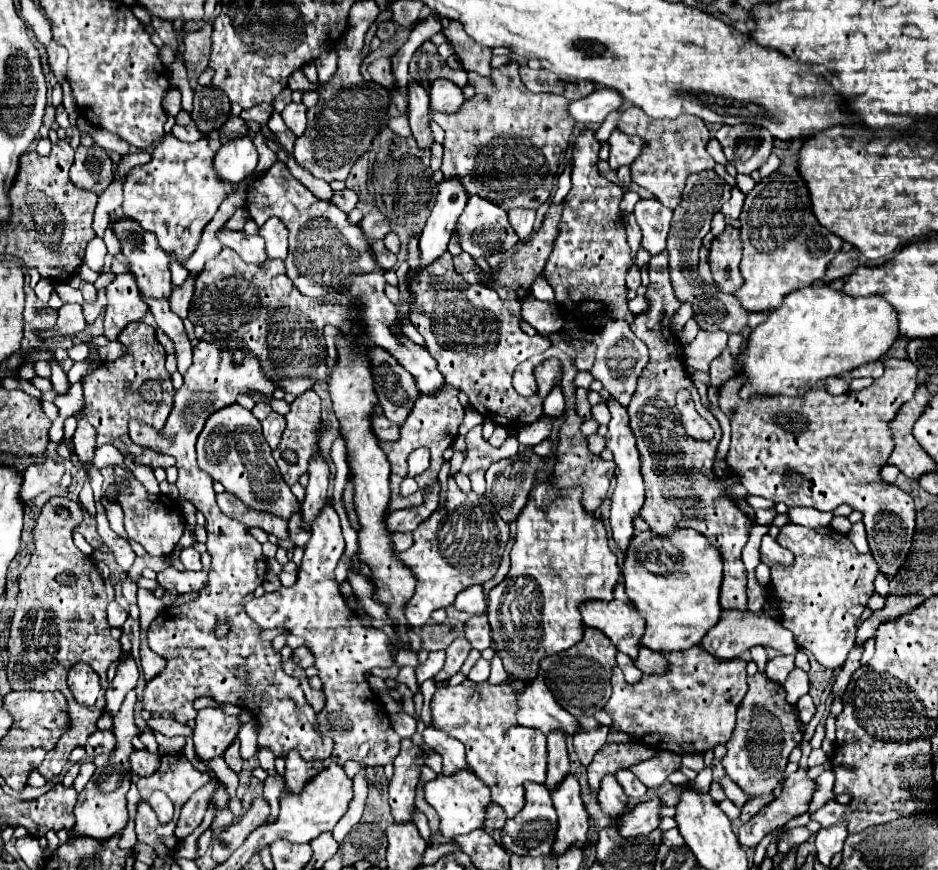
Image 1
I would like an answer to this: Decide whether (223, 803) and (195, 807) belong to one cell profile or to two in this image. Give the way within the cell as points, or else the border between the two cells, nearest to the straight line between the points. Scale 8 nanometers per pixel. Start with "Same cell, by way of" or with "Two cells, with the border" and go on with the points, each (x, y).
Two cells, with the border (208, 809), (208, 802), (210, 796), (213, 794), (213, 790), (216, 787), (216, 778)

